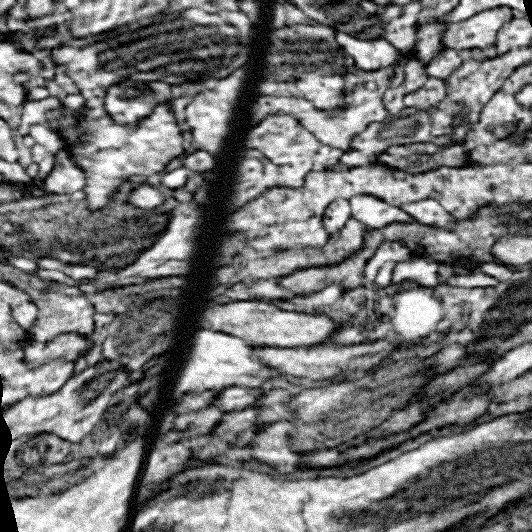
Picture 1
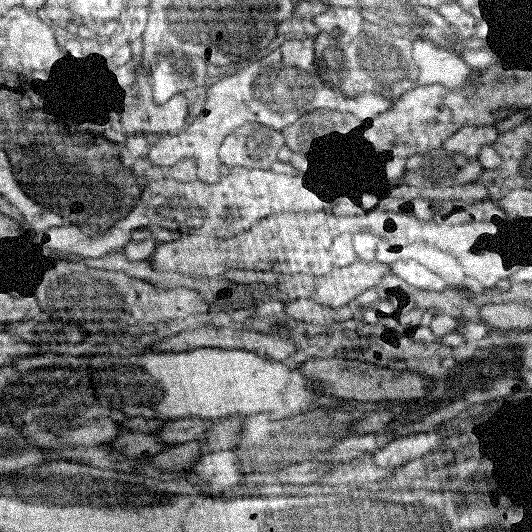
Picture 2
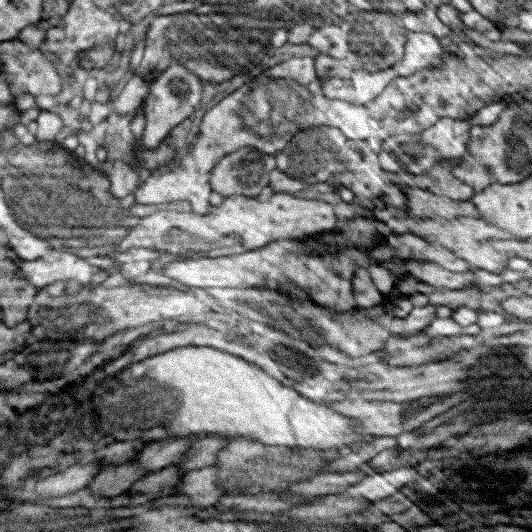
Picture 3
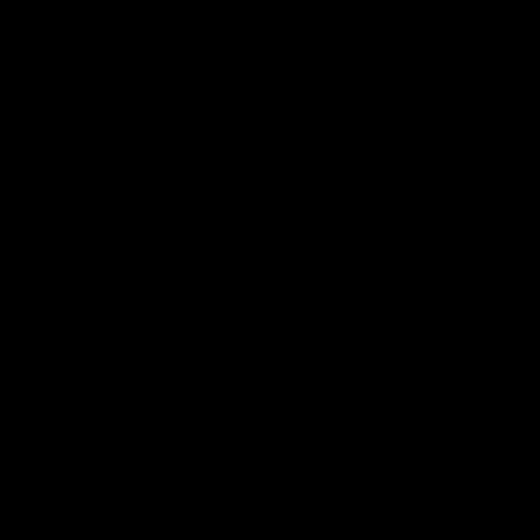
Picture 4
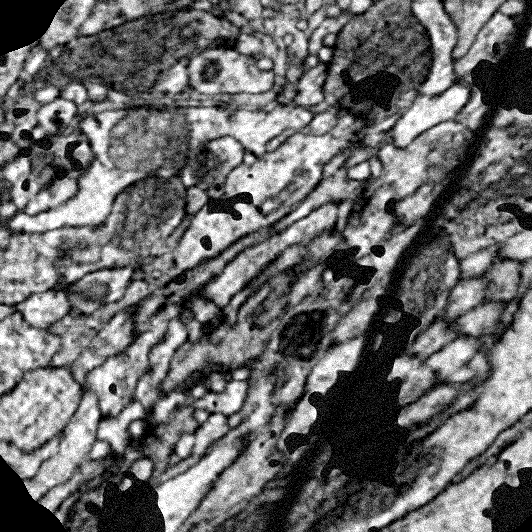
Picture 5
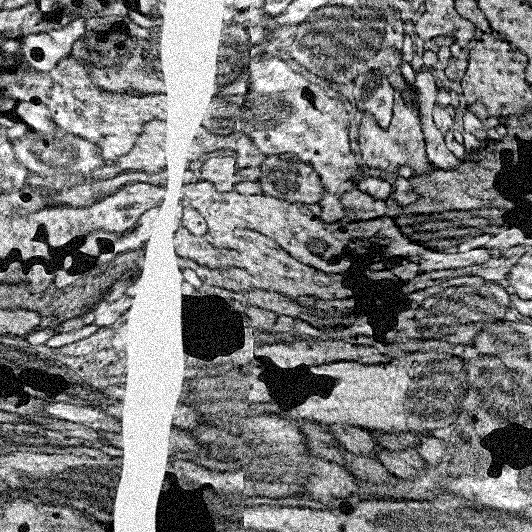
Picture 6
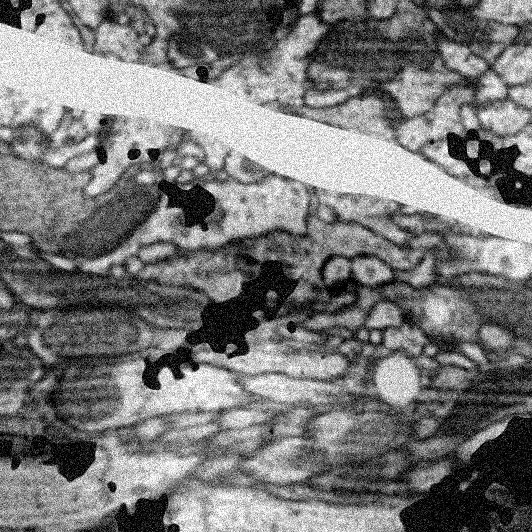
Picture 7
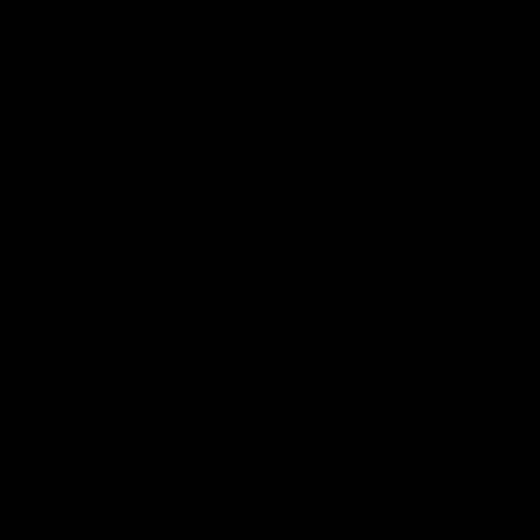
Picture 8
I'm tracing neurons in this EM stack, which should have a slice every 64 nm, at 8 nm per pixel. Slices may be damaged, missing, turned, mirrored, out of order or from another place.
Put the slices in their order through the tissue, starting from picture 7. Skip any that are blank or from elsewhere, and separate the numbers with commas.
7, 1, 6, 2, 3, 5

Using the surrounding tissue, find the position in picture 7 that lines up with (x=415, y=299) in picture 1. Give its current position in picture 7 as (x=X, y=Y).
(x=401, y=368)

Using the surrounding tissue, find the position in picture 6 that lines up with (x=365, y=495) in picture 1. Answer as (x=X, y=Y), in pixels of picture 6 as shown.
(x=222, y=490)

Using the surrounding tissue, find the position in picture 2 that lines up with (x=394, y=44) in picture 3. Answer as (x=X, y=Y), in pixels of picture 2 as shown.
(x=405, y=59)

